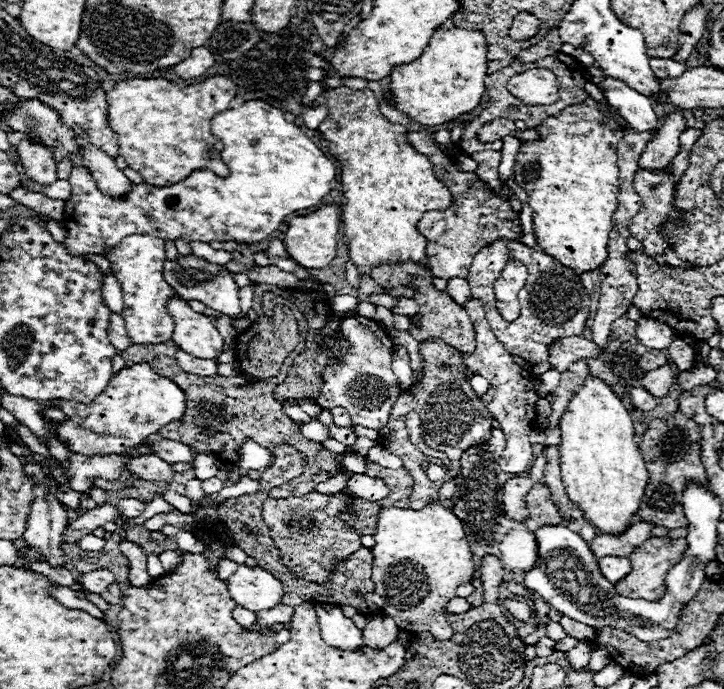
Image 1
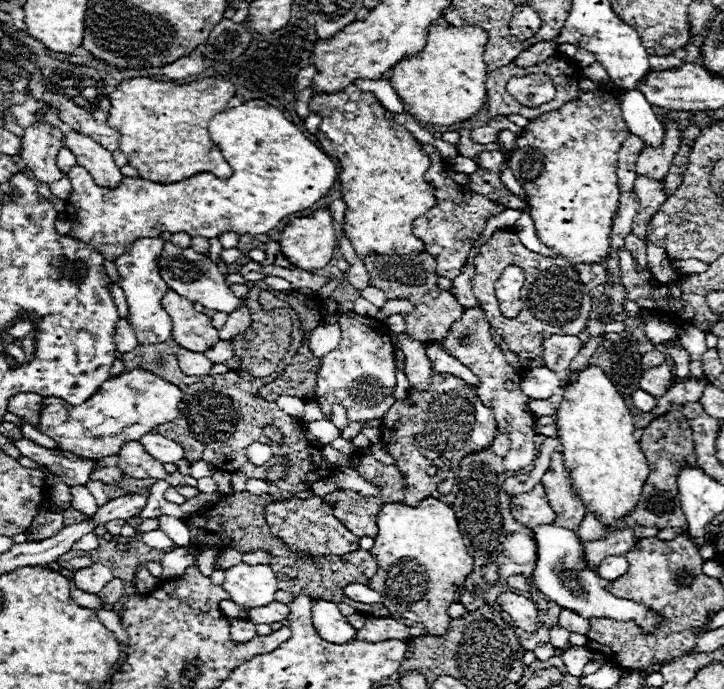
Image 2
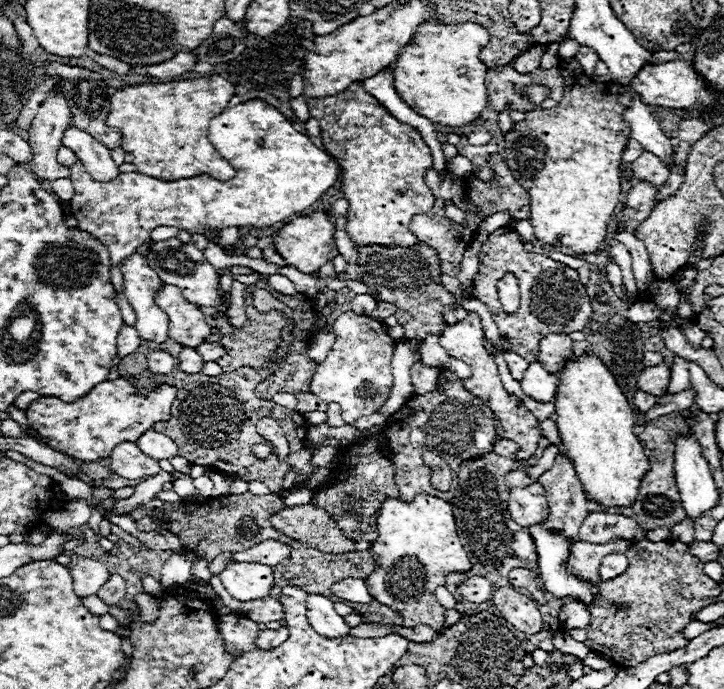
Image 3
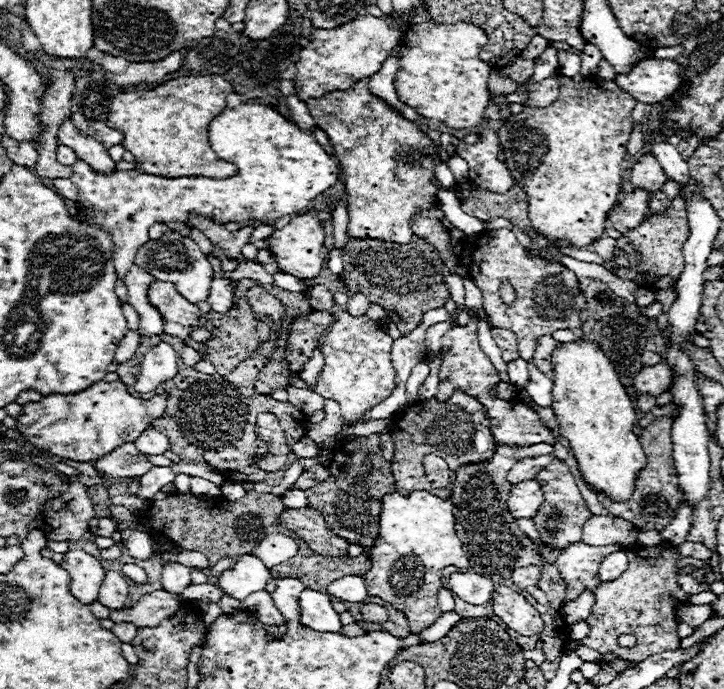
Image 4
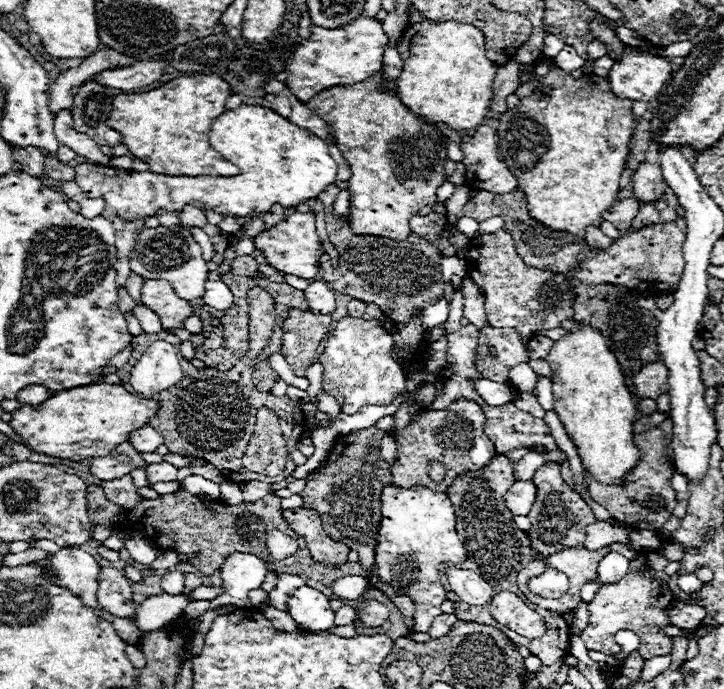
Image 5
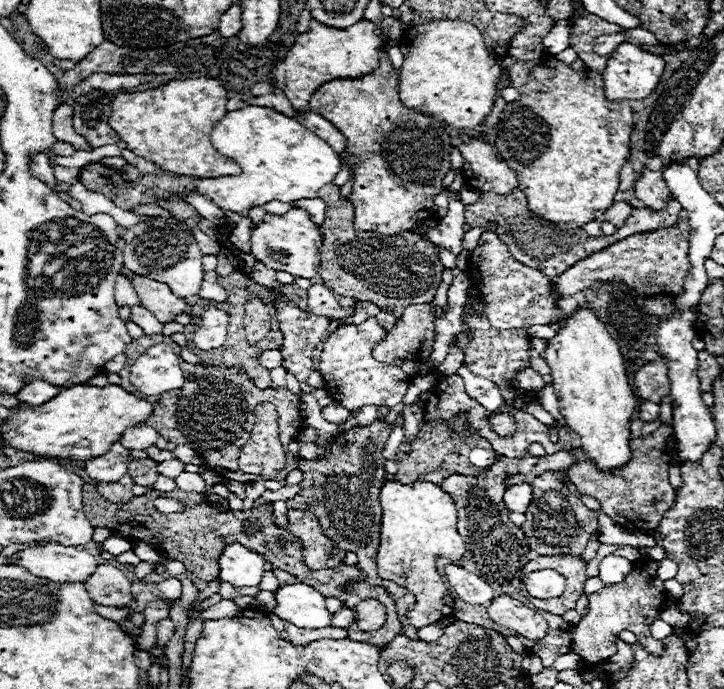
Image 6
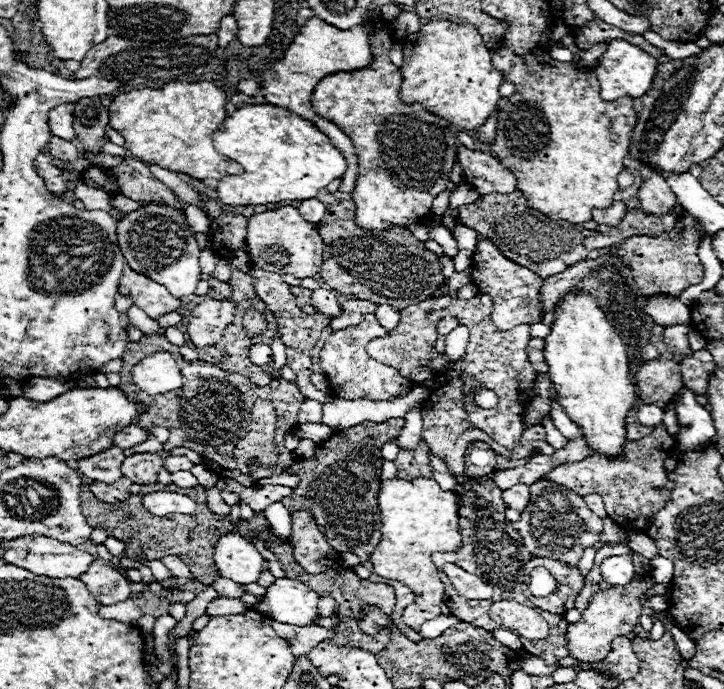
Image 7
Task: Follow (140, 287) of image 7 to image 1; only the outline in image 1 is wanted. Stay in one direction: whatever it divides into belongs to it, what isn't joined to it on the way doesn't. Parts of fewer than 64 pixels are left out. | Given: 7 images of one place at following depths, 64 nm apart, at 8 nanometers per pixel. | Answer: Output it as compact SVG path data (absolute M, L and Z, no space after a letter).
M170 298L168 310L176 326L172 340L180 350L196 358L214 358L222 352L224 340L208 316L194 312L188 302L180 298Z

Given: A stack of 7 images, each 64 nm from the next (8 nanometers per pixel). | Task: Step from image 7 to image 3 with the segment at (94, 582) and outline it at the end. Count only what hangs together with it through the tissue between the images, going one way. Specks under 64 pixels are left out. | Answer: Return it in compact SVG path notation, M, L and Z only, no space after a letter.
M110 574L110 578L104 582L104 586L96 594L104 604L116 606L126 596L126 582L118 574Z

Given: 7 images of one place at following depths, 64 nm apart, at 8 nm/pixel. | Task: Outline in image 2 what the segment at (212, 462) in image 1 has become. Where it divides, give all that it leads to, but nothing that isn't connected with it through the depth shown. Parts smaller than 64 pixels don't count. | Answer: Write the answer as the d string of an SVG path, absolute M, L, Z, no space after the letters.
M192 462L190 464L190 472L192 472L192 478L202 478L202 476L212 476L216 472L216 468L212 464L204 464L204 462Z

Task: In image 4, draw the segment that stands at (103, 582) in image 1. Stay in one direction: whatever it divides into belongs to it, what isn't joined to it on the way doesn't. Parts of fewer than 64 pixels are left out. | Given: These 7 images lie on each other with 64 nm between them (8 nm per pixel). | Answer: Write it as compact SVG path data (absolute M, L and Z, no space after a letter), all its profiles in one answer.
M68 550L60 566L70 574L70 592L80 602L92 604L104 578L102 564L84 550Z

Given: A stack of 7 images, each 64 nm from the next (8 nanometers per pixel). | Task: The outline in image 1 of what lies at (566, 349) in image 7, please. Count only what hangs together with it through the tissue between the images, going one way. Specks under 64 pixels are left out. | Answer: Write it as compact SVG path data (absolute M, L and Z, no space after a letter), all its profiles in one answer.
M586 376L582 388L572 396L572 400L566 406L566 412L562 414L560 422L562 442L560 442L560 462L562 462L562 480L568 492L568 498L584 510L584 518L592 522L596 528L608 534L618 534L624 528L630 526L630 518L640 506L646 482L648 482L648 470L644 466L644 458L634 442L634 426L630 412L624 408L622 400L616 396L616 392L598 376Z

